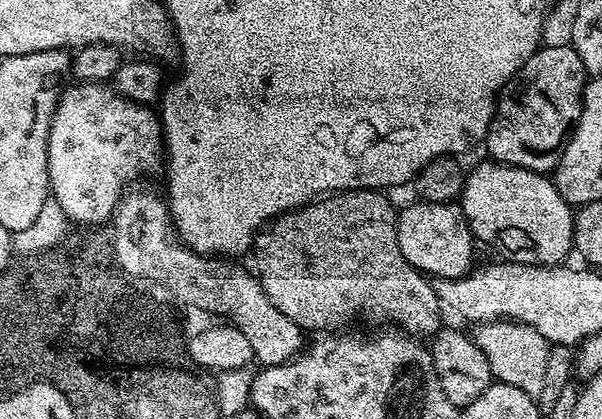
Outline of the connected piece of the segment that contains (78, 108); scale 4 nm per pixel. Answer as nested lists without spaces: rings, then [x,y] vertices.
[[[81,81],[73,85],[61,91],[48,128],[50,197],[64,208],[71,223],[98,226],[113,219],[118,202],[137,178],[163,169],[162,119],[149,105],[122,97],[113,85]]]

